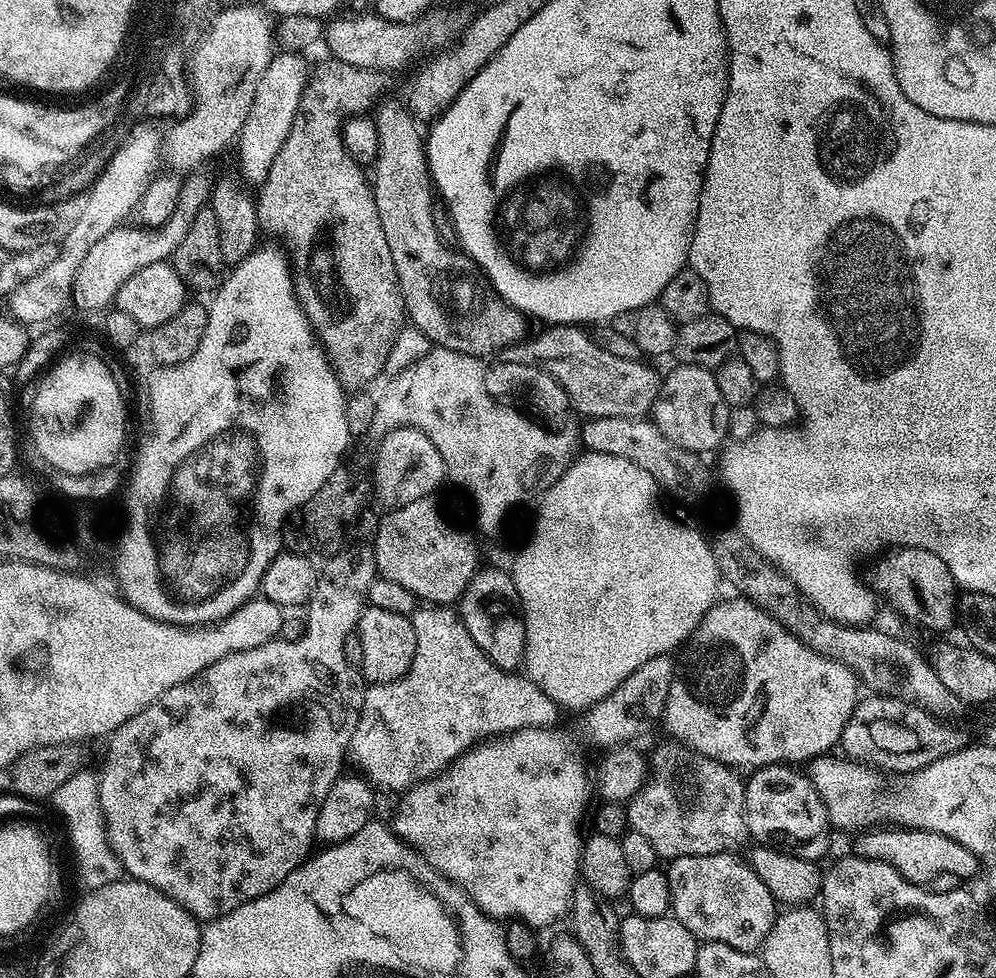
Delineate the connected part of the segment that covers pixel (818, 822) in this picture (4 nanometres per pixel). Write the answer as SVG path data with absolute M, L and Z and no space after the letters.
M768 764L765 768L755 769L751 773L752 777L747 777L744 786L744 817L748 834L753 841L756 839L757 845L776 848L779 852L788 852L803 860L820 862L828 852L828 811L809 777L799 776L796 772L799 771L795 767L786 764Z

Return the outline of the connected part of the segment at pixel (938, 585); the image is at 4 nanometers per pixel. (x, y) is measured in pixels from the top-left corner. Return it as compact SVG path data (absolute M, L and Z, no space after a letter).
M918 546L906 548L893 547L870 572L870 579L880 588L889 604L905 607L913 625L929 628L932 632L944 632L958 620L956 602L958 585L950 574L950 566L938 558L938 554L930 554L930 550L922 550Z

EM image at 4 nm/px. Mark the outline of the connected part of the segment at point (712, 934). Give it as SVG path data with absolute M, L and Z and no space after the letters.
M723 852L709 856L679 856L677 860L671 861L666 868L672 899L670 912L674 919L682 922L682 926L686 926L686 930L690 930L697 938L717 940L743 952L755 953L774 926L778 901L772 897L770 890L766 890L766 882L758 878L751 863L747 859L739 860L740 858L731 852Z

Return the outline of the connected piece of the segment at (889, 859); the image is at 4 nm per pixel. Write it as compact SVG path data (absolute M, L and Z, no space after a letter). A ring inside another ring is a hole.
M896 826L892 830L893 832L882 833L880 840L876 836L870 837L867 851L872 854L878 853L879 859L887 862L894 870L898 870L898 874L902 874L902 878L906 878L914 884L924 886L942 872L949 872L960 880L966 880L978 870L979 857L975 856L972 851L966 850L954 839L924 829ZM879 848L880 852L876 852Z

